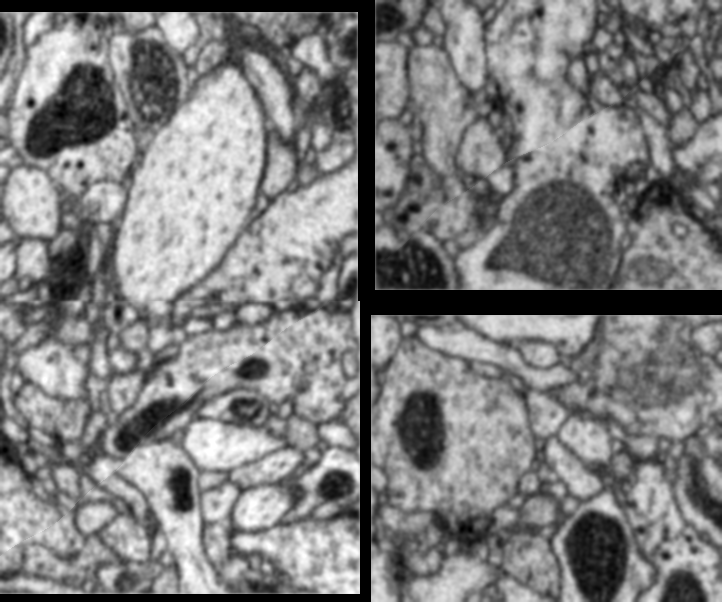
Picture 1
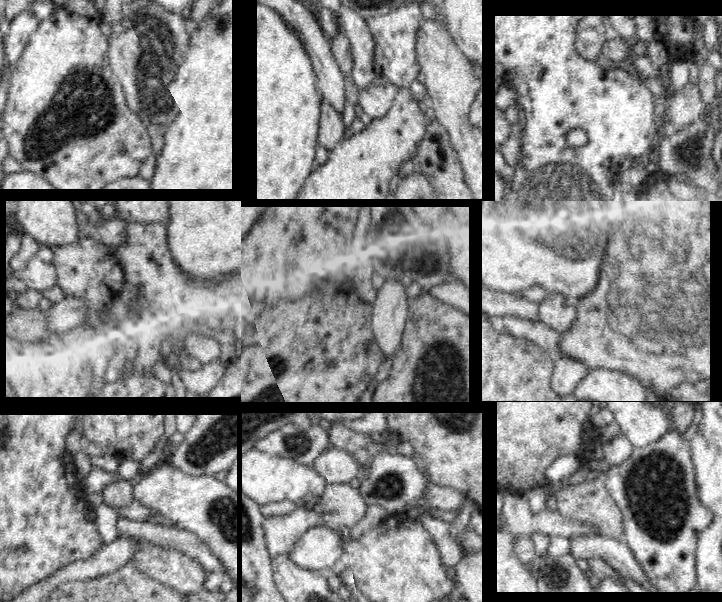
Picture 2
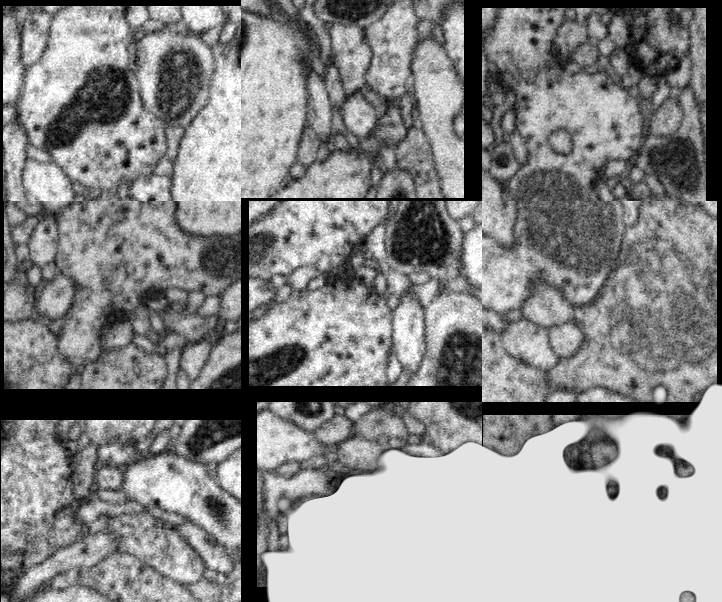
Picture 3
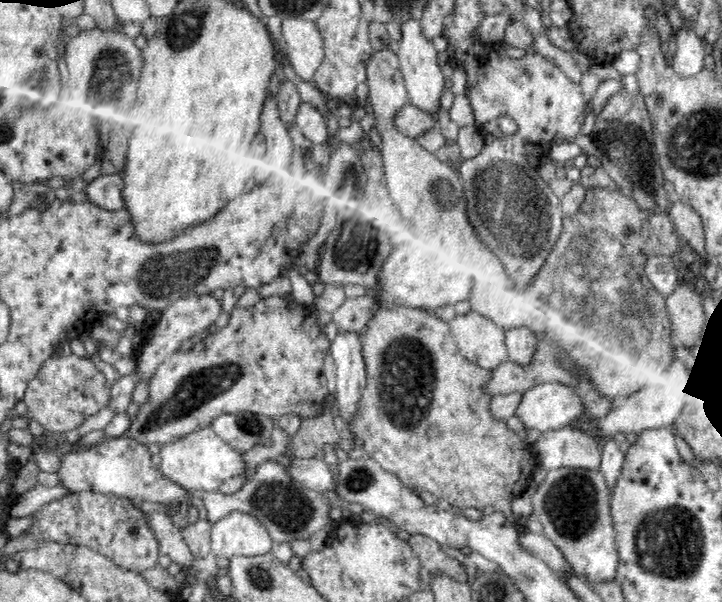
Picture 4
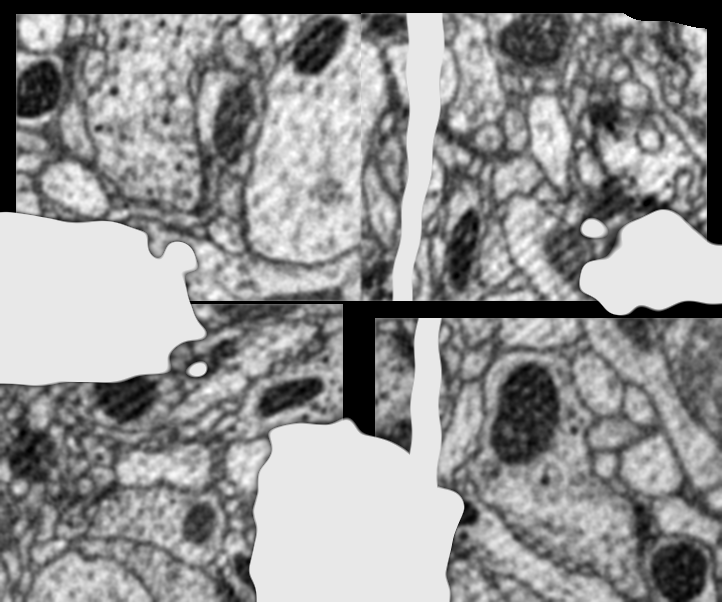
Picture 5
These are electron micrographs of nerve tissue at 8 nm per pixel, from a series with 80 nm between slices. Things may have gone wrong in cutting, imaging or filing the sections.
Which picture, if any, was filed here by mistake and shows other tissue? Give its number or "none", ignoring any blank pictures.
none

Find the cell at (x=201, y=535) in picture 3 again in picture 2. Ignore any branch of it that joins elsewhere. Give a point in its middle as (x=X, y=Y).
(x=178, y=539)

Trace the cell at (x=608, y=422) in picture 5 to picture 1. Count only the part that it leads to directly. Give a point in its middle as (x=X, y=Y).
(x=639, y=367)

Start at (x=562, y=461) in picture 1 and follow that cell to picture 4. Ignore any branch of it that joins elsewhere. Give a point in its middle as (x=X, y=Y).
(x=566, y=447)

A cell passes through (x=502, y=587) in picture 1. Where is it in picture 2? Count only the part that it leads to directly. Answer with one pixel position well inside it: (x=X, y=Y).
(x=618, y=557)

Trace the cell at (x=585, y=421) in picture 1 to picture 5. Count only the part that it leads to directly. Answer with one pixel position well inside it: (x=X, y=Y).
(x=654, y=468)

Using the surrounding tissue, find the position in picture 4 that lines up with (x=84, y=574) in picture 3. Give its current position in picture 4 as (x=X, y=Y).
(x=34, y=561)

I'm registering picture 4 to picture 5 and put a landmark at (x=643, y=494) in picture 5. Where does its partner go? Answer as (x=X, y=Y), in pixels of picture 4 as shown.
(x=531, y=432)

